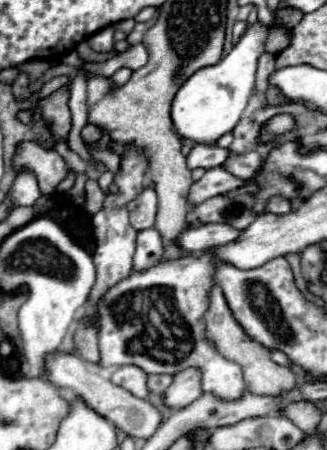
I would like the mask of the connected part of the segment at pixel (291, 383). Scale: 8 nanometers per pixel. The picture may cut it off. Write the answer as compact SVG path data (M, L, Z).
M214 285L214 291L210 295L210 311L206 313L206 335L210 341L216 343L218 351L226 359L242 365L244 383L252 393L268 395L268 397L280 397L280 395L298 387L300 379L288 367L274 363L270 359L270 349L262 347L260 343L254 343L252 339L246 339L246 335L242 335L242 327L238 327L238 323L234 323L234 317L230 315L230 309L226 307L226 299L224 299L222 291L218 289L218 285Z

